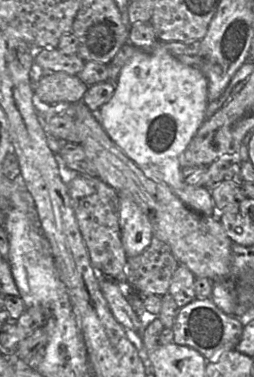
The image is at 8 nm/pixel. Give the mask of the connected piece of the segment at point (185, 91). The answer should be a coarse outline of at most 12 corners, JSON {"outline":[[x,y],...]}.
{"outline":[[138,49],[96,113],[111,140],[191,210],[211,188],[182,178],[208,80]]}

